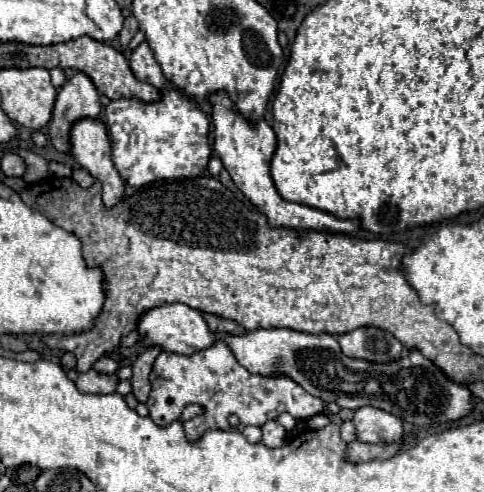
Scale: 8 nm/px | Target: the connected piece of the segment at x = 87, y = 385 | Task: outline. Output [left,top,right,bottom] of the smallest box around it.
[76,368,118,394]

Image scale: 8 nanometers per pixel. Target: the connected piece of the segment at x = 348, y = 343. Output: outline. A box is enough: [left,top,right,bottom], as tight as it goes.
[336,328,404,362]

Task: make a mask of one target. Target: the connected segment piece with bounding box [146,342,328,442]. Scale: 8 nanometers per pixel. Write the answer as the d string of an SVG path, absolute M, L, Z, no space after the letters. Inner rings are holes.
M216 342L216 346L200 350L192 356L162 352L152 366L150 382L152 392L146 406L150 410L150 418L158 426L168 426L174 420L180 420L180 414L188 404L202 404L206 408L202 416L182 422L186 438L190 442L200 440L206 430L240 432L244 426L264 426L268 420L276 420L282 412L292 414L296 420L328 412L324 400L308 394L300 384L292 382L290 378L284 376L266 378L250 374L244 366L236 362L232 350L228 350L224 342ZM230 414L236 414L240 418L240 424L236 428L228 424Z

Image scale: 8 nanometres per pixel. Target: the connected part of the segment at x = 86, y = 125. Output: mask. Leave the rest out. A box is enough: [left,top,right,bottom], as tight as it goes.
[70,118,124,208]

